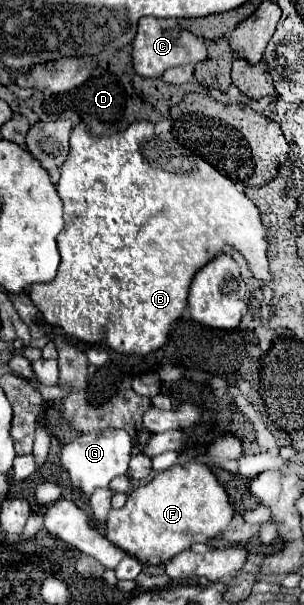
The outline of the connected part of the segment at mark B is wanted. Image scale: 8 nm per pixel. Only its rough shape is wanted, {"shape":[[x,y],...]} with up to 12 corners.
{"shape":[[71,131],[61,267],[29,297],[147,355],[227,245],[271,281],[231,179],[155,135]]}

